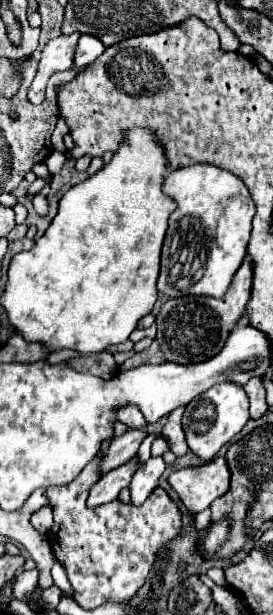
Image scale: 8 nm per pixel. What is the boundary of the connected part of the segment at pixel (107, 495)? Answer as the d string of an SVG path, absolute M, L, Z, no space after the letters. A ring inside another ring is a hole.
M132 458L128 464L122 464L114 470L110 470L108 474L104 474L92 488L90 488L90 496L88 496L88 506L90 508L98 508L102 504L108 504L112 500L118 498L120 490L126 488L130 484L132 474L136 472L138 464Z

